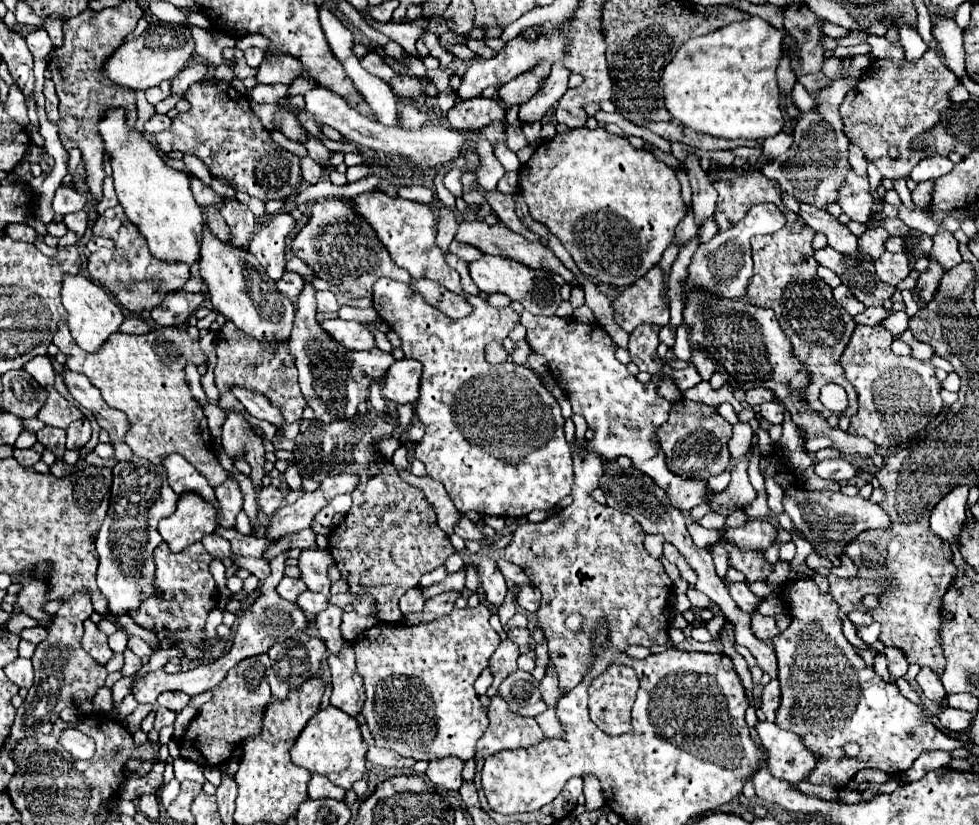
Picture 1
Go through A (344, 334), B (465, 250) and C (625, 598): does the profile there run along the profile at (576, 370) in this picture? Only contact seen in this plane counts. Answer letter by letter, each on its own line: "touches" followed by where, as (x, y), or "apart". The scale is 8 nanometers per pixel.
A: apart
B: apart
C: touches (596, 452)

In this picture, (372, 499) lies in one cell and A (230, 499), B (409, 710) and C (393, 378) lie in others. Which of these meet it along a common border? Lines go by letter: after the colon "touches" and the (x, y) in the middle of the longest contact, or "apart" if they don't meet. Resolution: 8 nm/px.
A: apart
B: touches (389, 622)
C: apart

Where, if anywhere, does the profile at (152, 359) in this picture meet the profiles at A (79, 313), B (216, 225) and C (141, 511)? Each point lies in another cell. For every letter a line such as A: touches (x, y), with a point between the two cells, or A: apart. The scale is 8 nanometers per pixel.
A: touches (80, 346)
B: apart
C: touches (147, 459)

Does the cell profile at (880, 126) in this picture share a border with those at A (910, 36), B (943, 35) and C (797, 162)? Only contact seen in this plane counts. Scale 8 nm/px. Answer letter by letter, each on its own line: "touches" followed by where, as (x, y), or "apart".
A: touches (918, 59)
B: touches (945, 63)
C: touches (840, 113)

